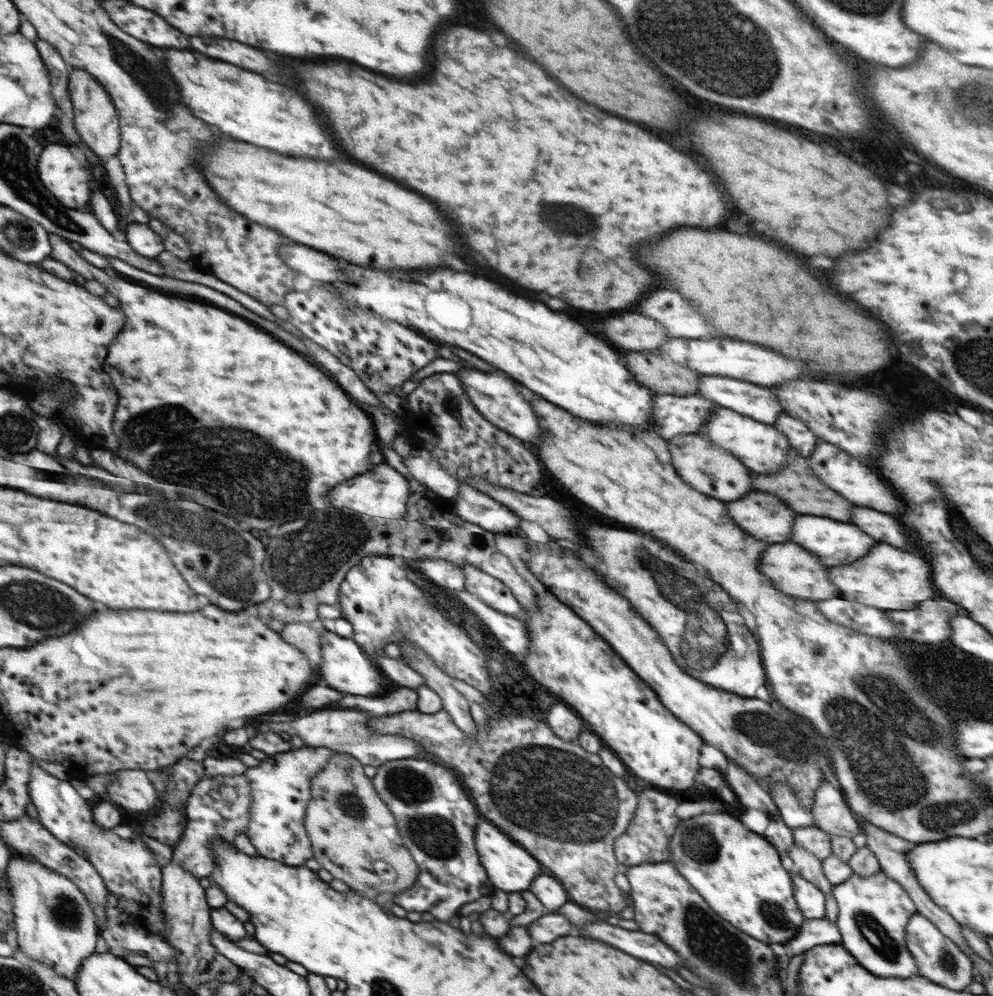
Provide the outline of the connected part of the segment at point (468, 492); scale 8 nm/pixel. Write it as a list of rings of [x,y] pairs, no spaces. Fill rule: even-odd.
[[[467,482],[460,484],[458,496],[452,504],[456,516],[462,516],[469,523],[481,526],[490,532],[506,532],[520,524],[520,517],[488,494],[478,492]]]

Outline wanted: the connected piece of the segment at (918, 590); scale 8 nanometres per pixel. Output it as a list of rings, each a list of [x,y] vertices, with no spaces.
[[[888,544],[874,546],[868,558],[862,558],[852,566],[832,568],[830,576],[832,574],[832,581],[842,590],[844,600],[856,600],[880,610],[912,610],[918,602],[932,600],[936,596],[930,564],[916,554],[892,548]]]

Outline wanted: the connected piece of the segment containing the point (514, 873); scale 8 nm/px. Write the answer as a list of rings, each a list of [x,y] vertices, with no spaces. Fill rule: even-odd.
[[[482,822],[478,826],[478,850],[482,850],[482,862],[486,862],[486,870],[490,870],[490,878],[494,878],[494,886],[504,892],[522,892],[528,890],[532,880],[542,874],[540,862],[530,856],[522,846],[512,842],[506,834],[502,834],[496,826]]]

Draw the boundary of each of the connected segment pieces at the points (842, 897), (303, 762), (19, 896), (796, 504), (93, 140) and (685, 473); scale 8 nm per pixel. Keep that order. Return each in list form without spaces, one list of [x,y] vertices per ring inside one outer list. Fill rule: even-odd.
[[[882,870],[873,876],[853,874],[843,884],[832,887],[832,893],[839,910],[835,923],[842,937],[840,944],[850,951],[866,970],[872,971],[880,978],[912,978],[920,975],[918,965],[907,948],[905,937],[908,920],[917,913],[917,905],[896,879],[889,878]]]
[[[302,746],[296,749],[296,752],[267,758],[262,762],[262,766],[249,767],[245,772],[254,787],[252,821],[248,836],[262,856],[295,867],[304,867],[311,858],[315,858],[313,840],[310,839],[306,823],[306,812],[313,800],[314,777],[318,776],[326,765],[330,765],[330,758],[334,755],[334,750],[330,748]]]
[[[18,854],[12,860],[8,878],[20,948],[33,960],[48,964],[58,973],[76,980],[85,961],[97,954],[100,944],[102,926],[94,903],[74,880],[28,855]]]
[[[790,450],[790,466],[786,466],[786,470],[782,474],[776,474],[776,476],[754,476],[754,488],[762,490],[762,492],[774,492],[792,510],[798,510],[800,514],[818,514],[818,516],[824,516],[824,518],[838,518],[838,522],[850,522],[852,520],[854,504],[846,502],[846,498],[842,498],[840,494],[830,490],[814,474],[814,470],[810,468],[808,460],[804,456],[800,456],[798,452],[794,452],[794,450]]]
[[[74,68],[71,74],[71,95],[78,114],[78,132],[98,156],[117,156],[121,152],[123,139],[121,110],[118,110],[110,91],[89,70]]]
[[[690,433],[676,436],[668,440],[668,448],[672,454],[672,465],[678,466],[678,474],[682,474],[682,478],[686,478],[690,486],[694,486],[696,490],[702,490],[702,494],[710,494],[714,498],[732,502],[752,490],[750,470],[728,450],[714,446],[714,443],[705,435]],[[712,476],[714,476],[714,482],[712,482]]]

